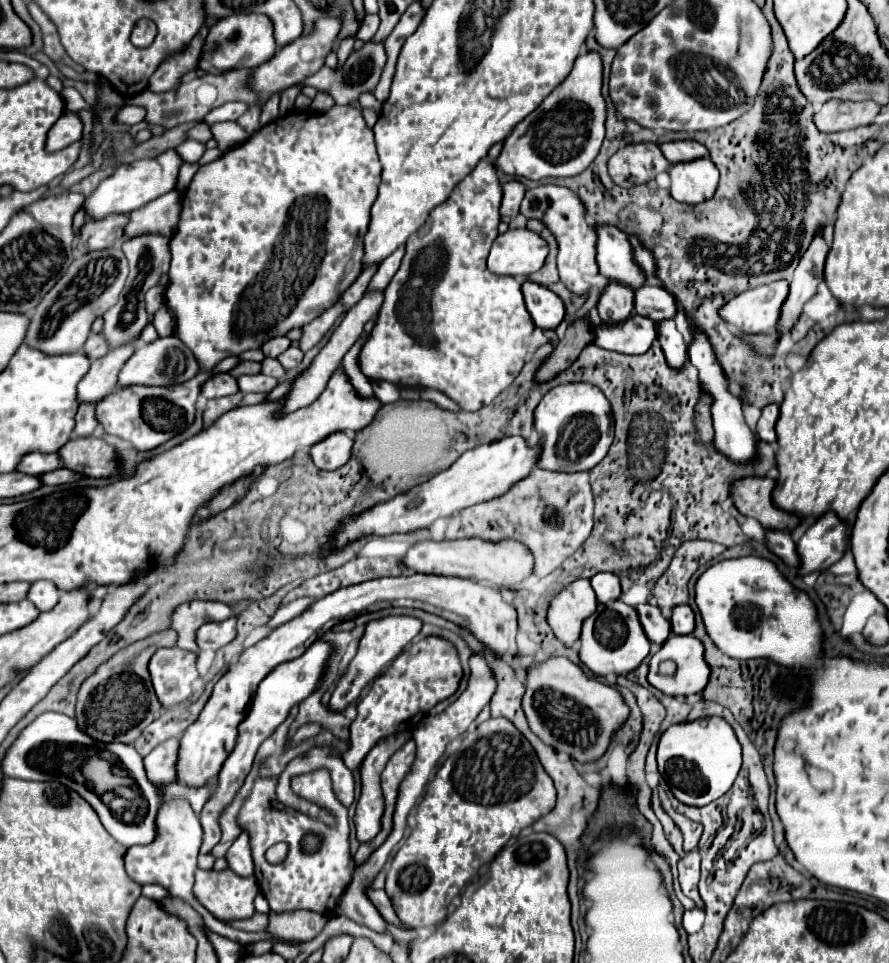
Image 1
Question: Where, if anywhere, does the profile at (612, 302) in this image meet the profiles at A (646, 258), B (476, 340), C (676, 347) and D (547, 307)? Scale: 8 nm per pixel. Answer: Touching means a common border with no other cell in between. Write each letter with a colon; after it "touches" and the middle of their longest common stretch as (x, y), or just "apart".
A: apart
B: apart
C: apart
D: apart

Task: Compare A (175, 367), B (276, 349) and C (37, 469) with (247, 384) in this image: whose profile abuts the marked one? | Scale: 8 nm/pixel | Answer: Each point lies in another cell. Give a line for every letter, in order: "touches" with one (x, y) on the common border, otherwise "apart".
A: apart
B: apart
C: apart

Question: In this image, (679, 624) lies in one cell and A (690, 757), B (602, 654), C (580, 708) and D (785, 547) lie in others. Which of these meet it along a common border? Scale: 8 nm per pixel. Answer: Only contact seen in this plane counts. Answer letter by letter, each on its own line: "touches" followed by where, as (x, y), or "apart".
A: apart
B: apart
C: apart
D: apart

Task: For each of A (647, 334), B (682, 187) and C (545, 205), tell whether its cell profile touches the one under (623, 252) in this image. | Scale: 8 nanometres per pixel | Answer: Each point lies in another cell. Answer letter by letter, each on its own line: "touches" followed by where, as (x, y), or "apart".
A: apart
B: apart
C: touches (596, 248)

